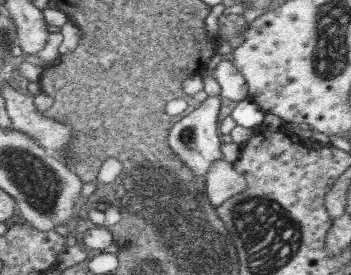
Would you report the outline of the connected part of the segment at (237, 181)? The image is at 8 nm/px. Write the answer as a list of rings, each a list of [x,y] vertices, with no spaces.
[[[218,159],[212,164],[212,170],[206,177],[208,180],[208,192],[212,204],[216,207],[224,204],[235,194],[244,192],[246,180],[233,168],[233,164]]]

